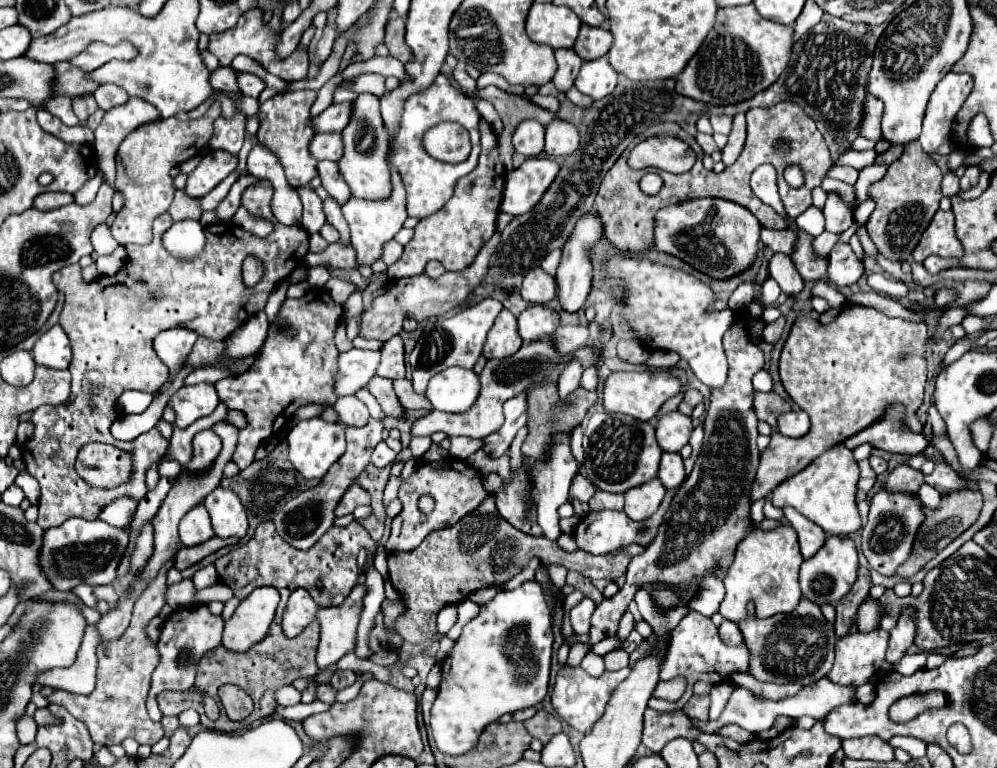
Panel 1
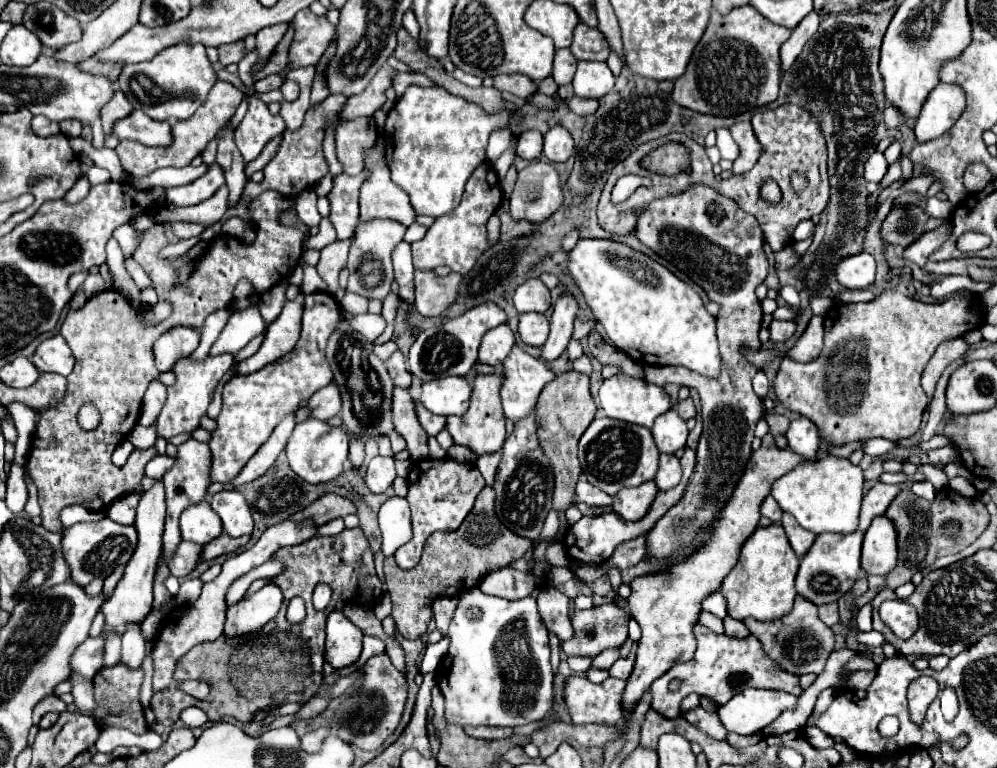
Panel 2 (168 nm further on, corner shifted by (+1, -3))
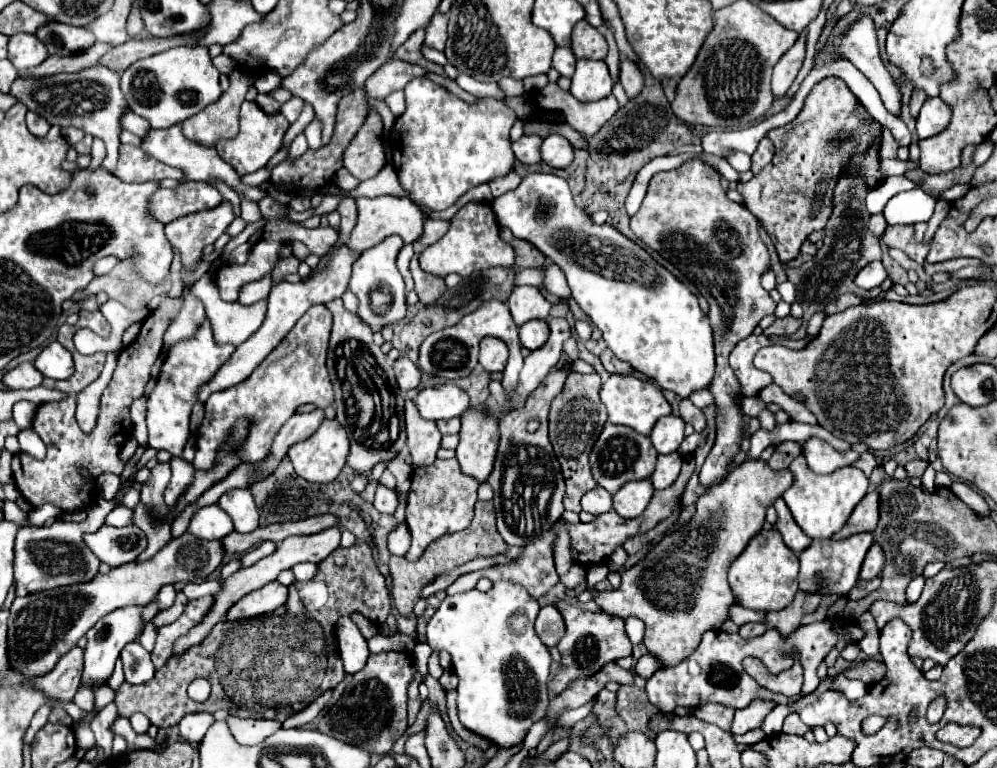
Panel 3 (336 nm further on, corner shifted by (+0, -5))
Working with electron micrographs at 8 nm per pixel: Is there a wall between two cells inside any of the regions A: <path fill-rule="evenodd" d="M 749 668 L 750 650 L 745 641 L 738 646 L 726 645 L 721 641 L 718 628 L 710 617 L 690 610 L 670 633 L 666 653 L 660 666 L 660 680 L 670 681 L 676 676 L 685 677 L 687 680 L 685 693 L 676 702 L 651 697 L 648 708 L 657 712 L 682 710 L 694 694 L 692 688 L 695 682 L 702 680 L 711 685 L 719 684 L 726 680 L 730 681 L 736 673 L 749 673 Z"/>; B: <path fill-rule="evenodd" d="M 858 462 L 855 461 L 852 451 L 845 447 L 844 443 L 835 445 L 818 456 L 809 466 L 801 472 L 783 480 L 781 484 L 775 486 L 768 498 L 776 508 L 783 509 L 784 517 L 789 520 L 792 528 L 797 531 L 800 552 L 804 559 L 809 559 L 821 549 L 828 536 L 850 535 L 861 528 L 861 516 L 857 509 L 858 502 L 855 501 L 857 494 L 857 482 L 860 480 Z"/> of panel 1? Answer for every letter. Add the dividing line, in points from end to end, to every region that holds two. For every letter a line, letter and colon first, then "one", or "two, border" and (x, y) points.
A: one
B: two, border (782, 508), (789, 505), (792, 506), (828, 535)

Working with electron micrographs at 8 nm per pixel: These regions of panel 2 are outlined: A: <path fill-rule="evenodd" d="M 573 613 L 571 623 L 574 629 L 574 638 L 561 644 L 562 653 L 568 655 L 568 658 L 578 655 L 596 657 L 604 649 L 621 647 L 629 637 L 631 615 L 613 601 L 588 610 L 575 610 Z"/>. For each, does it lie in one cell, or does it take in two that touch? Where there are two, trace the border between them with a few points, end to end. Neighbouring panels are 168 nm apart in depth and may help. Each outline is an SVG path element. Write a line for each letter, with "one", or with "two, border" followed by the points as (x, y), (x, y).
A: one

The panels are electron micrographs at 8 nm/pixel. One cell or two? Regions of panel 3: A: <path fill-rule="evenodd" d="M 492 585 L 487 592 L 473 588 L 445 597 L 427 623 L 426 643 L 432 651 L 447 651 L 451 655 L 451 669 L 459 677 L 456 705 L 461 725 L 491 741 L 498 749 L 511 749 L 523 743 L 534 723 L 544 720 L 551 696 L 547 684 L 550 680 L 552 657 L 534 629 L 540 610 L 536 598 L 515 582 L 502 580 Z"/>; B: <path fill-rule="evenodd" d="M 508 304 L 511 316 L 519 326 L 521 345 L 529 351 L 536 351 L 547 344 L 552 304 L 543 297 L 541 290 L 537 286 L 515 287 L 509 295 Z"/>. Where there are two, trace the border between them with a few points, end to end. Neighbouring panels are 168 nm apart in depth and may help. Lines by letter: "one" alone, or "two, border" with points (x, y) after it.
A: one
B: two, border (547, 320), (531, 319), (519, 327)

